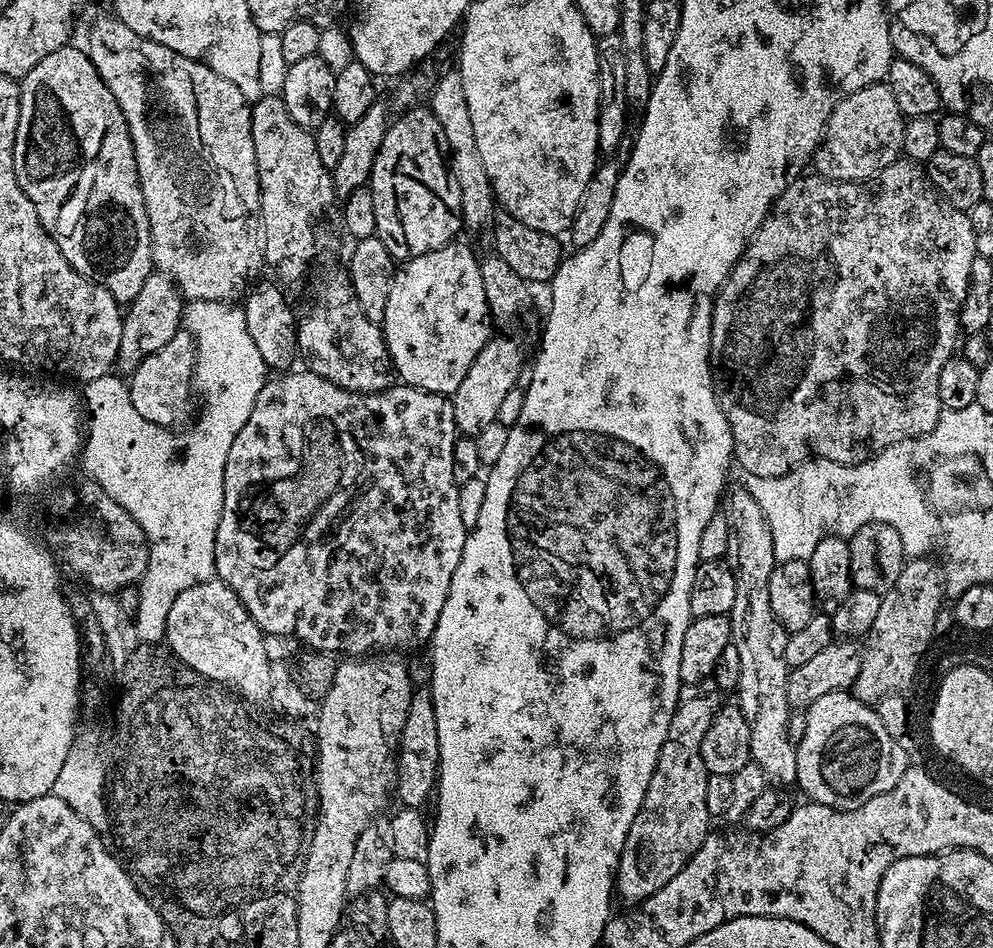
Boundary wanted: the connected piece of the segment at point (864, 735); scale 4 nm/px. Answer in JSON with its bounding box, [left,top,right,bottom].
[796,691,910,812]

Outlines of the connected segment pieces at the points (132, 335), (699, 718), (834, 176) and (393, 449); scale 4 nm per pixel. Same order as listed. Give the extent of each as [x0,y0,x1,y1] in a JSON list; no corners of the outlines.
[[115,270,185,374],[614,691,722,906],[814,83,906,180],[214,370,469,658]]

